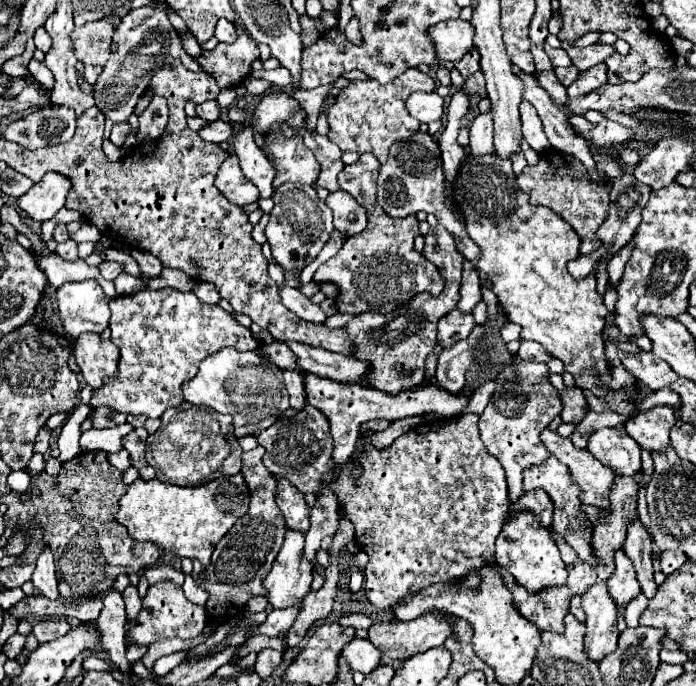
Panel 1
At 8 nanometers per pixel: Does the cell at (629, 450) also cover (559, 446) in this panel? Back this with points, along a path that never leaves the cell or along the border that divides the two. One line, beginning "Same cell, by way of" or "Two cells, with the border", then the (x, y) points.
Two cells, with the border (586, 448), (599, 461), (601, 461), (603, 465), (606, 465), (608, 468), (611, 468), (616, 474)

